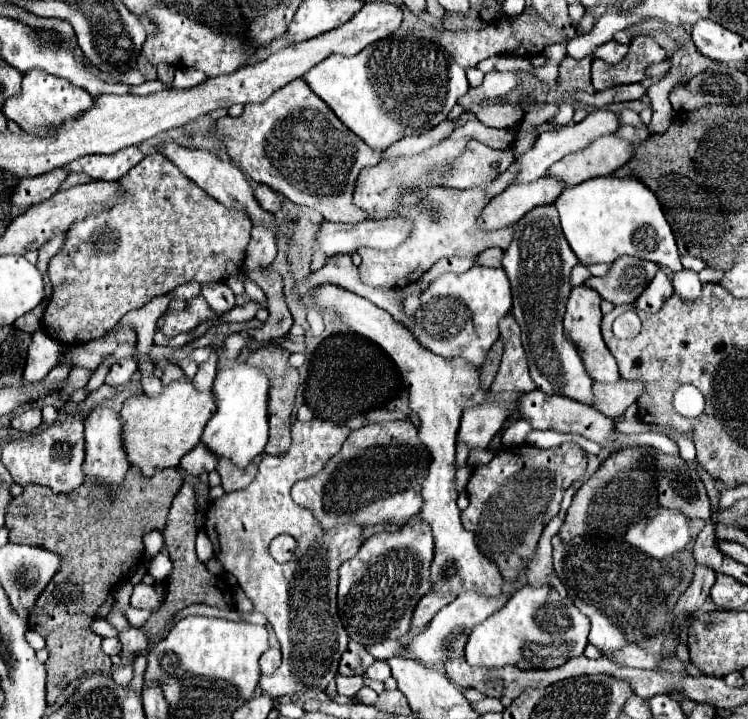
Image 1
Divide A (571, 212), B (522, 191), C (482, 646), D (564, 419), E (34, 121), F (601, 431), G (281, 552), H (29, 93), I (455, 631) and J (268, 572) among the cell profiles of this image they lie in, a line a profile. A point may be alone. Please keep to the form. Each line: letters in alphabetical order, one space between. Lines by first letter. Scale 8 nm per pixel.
A
B
C
D F
E H
G
I
J

